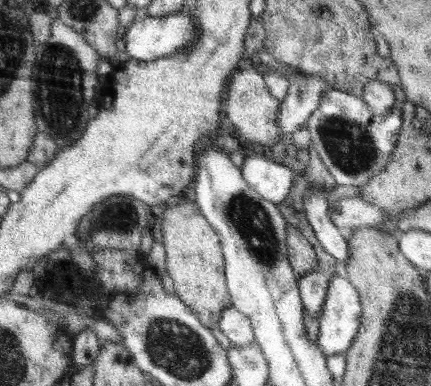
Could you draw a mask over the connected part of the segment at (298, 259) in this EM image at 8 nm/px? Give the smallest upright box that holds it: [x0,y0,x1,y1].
[285,223,319,277]

